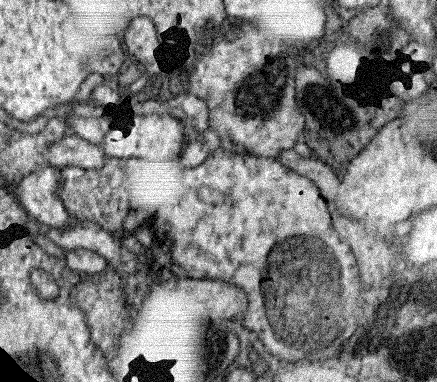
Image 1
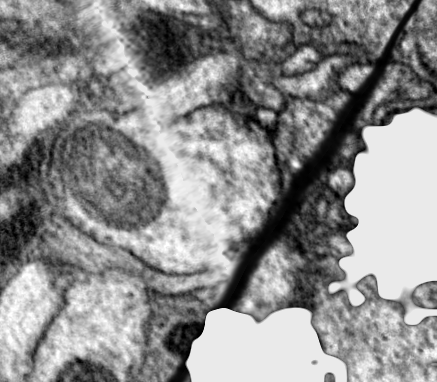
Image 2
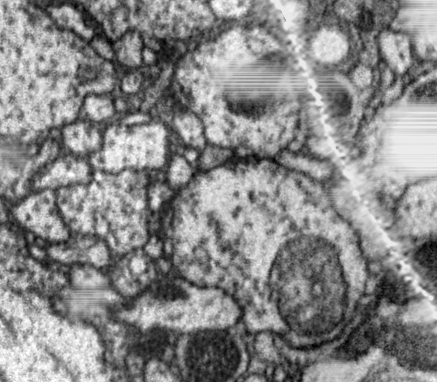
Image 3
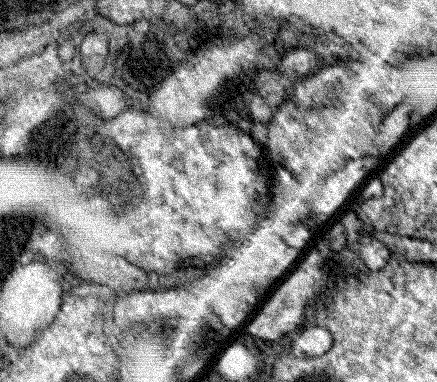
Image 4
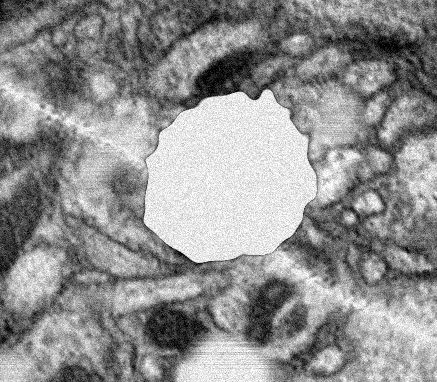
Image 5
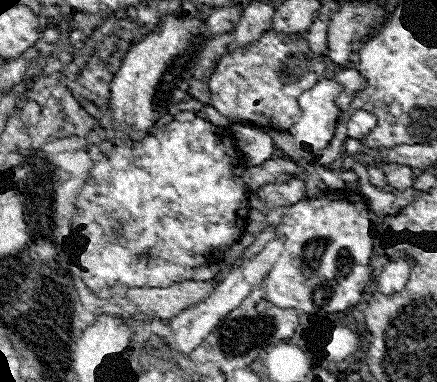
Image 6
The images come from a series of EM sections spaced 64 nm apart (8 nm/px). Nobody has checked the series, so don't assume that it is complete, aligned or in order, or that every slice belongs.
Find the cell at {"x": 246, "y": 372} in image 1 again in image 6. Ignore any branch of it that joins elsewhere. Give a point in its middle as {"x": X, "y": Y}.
{"x": 31, "y": 112}

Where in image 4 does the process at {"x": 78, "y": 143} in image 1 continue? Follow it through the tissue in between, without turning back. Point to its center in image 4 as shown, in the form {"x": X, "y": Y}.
{"x": 390, "y": 134}

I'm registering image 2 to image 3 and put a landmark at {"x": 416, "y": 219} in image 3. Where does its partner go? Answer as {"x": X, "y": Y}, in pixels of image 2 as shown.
{"x": 39, "y": 278}

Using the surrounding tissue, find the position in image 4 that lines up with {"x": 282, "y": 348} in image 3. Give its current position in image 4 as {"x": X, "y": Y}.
{"x": 91, "y": 109}

